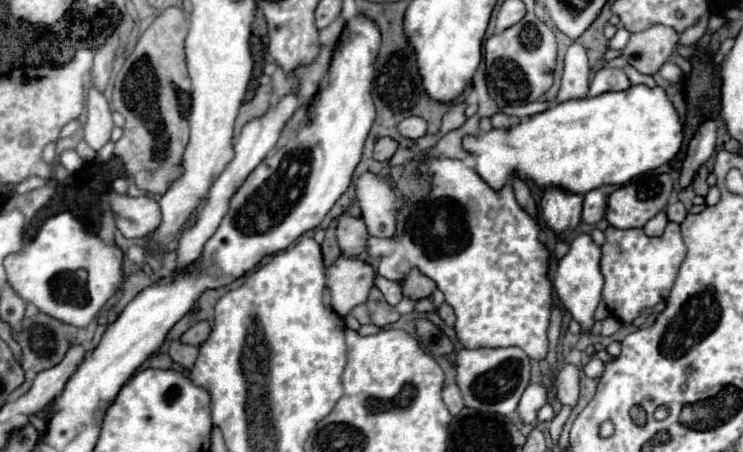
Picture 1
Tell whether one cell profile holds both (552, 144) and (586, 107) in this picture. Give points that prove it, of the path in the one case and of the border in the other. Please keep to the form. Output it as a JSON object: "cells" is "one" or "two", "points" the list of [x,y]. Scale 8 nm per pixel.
{"cells":"one","points":[[548,121]]}

